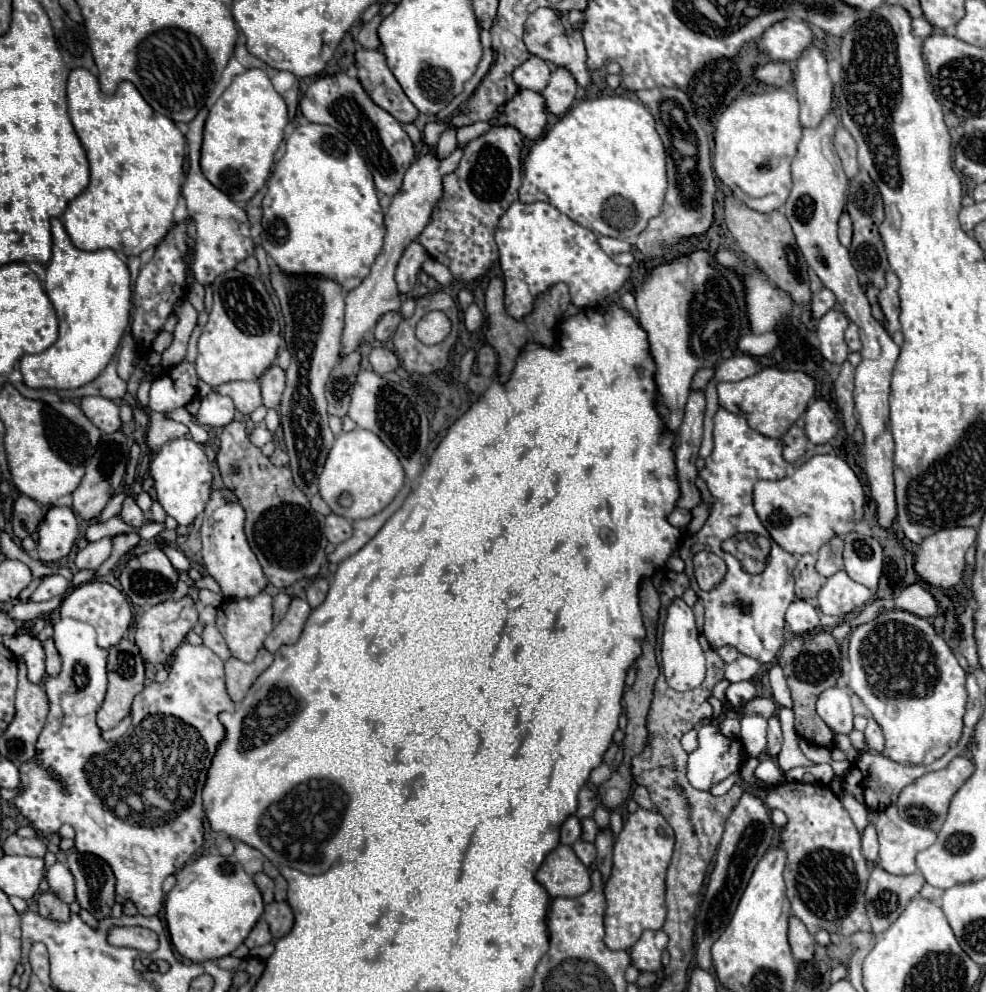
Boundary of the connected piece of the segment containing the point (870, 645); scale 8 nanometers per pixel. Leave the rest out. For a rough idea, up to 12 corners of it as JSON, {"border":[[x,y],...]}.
{"border":[[929,620],[853,630],[849,688],[899,764],[961,738],[965,670]]}

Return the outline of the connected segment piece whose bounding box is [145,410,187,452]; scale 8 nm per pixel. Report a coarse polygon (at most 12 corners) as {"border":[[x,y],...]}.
{"border":[[151,412],[147,448],[153,452],[175,438],[187,436],[187,426]]}

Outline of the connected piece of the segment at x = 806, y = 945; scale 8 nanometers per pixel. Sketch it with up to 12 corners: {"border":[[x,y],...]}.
{"border":[[789,916],[789,946],[799,962],[813,958],[813,936]]}

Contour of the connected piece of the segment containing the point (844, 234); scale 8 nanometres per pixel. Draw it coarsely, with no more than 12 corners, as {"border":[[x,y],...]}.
{"border":[[847,212],[839,218],[839,240],[843,246],[851,244],[853,226]]}

